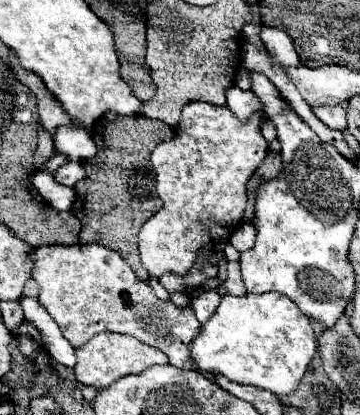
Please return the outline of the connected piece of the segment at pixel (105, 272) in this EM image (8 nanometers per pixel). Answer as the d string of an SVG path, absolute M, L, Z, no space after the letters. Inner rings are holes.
M42 245L36 249L32 279L40 285L38 301L58 323L72 347L82 347L94 335L110 331L140 339L166 353L168 363L184 367L190 361L190 339L198 335L200 321L192 307L178 307L156 297L152 287L140 281L130 265L104 245Z

